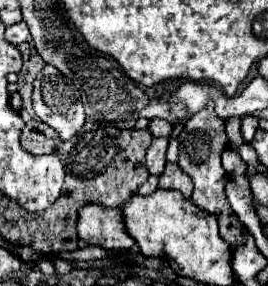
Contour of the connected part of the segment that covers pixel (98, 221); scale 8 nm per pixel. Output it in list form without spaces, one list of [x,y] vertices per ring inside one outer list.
[[[88,205],[78,219],[78,237],[88,245],[98,245],[108,251],[130,249],[134,239],[126,233],[120,209],[100,209],[100,205]]]

